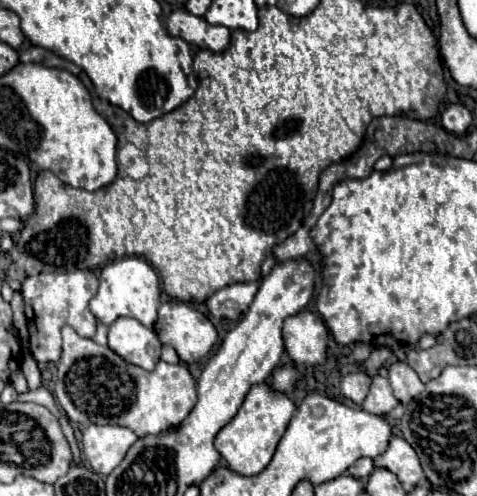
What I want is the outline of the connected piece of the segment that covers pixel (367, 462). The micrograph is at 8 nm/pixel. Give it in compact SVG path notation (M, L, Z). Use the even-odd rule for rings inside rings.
M360 458L360 460L356 460L356 462L348 468L348 474L352 474L352 476L358 478L358 480L366 480L366 478L372 474L372 470L374 470L372 460L370 460L370 458Z

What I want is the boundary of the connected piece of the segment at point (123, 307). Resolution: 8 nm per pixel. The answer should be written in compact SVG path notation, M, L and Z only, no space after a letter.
M128 256L122 260L114 260L102 268L100 286L96 296L90 300L90 312L98 322L110 326L116 318L128 316L136 318L142 326L152 328L156 322L156 312L160 306L160 282L156 272L148 266L146 260L138 256Z

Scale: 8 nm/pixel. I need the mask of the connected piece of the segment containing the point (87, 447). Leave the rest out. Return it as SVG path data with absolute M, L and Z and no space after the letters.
M90 424L82 434L82 454L94 472L108 476L136 440L138 436L130 428Z

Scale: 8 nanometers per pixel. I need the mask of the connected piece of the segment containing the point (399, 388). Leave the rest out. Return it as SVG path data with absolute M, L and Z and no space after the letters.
M394 362L388 368L388 380L392 384L394 396L402 404L408 404L414 396L418 396L424 390L424 384L420 382L418 374L406 362Z

